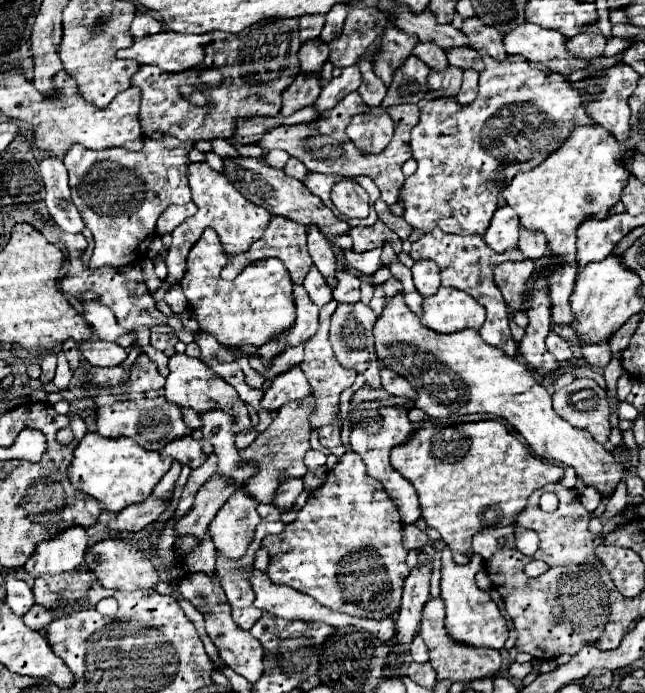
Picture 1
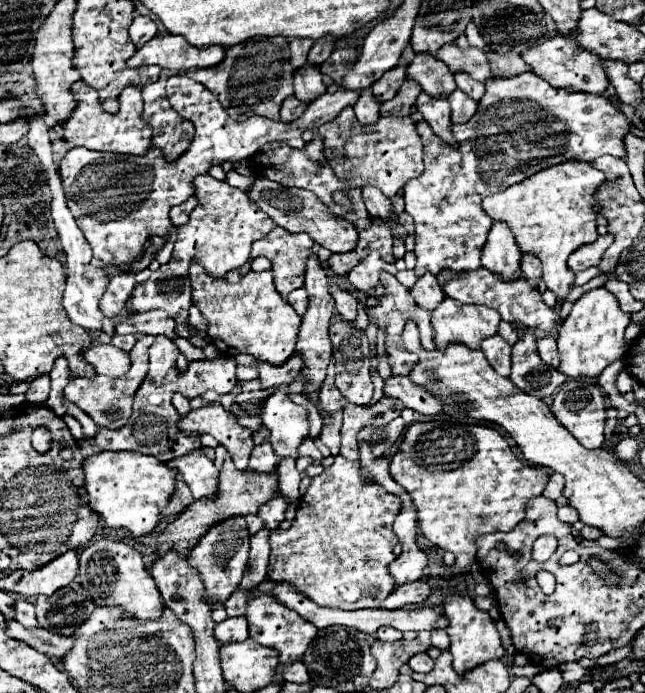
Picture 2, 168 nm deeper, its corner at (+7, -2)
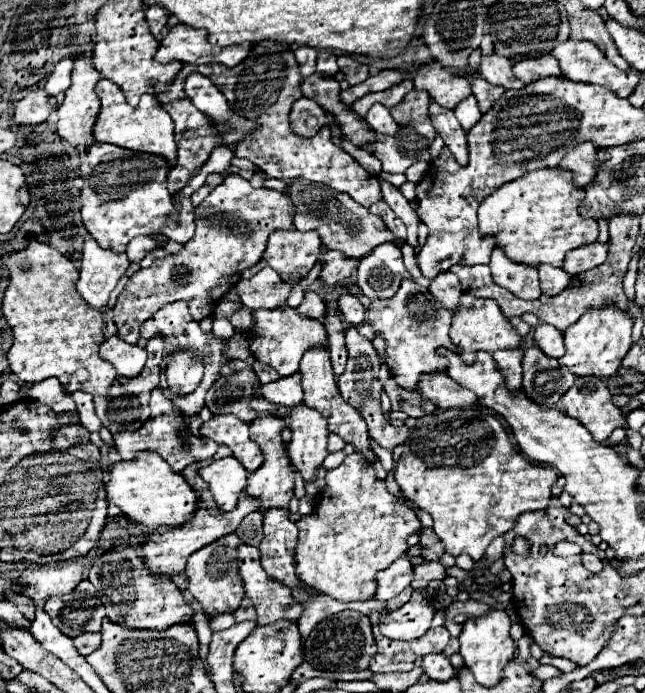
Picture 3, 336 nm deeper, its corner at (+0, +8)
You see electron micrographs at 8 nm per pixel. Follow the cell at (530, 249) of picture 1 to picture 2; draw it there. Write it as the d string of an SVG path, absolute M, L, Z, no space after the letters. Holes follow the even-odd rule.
M523 254L521 272L525 274L525 278L531 282L531 286L535 290L541 288L541 262L539 262L539 258L533 258L531 254Z

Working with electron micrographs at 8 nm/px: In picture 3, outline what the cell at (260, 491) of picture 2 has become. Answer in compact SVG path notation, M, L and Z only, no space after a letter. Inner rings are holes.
M246 492L240 494L240 500L236 504L236 508L232 512L218 512L218 514L212 514L208 508L198 508L194 514L192 514L192 520L188 520L188 524L182 524L182 526L176 526L176 528L168 528L166 530L166 536L160 538L160 560L152 558L152 556L144 556L144 564L146 568L152 572L152 574L166 574L166 576L172 576L176 572L182 572L184 566L186 566L186 558L190 554L194 554L196 550L200 550L202 546L218 540L220 536L226 536L228 532L234 532L240 524L240 520L250 514L252 510L258 510L260 508L260 500L248 496ZM166 554L174 554L170 558L166 558Z

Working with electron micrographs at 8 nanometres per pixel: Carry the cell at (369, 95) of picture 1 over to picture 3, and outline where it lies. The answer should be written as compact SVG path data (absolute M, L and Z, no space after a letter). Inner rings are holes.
M374 104L368 114L366 114L366 122L372 130L382 132L382 134L396 134L398 132L398 124L392 120L388 108L384 108L382 104Z

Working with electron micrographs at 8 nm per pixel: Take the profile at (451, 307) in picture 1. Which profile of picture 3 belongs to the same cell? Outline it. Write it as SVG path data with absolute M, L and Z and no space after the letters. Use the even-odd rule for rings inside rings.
M466 292L460 296L460 308L456 308L456 312L452 312L450 338L458 346L458 350L460 350L458 356L464 362L474 362L472 352L476 352L476 350L496 352L496 350L504 350L504 348L518 348L522 344L522 338L512 328L508 318L500 312L500 306L494 300L474 298Z

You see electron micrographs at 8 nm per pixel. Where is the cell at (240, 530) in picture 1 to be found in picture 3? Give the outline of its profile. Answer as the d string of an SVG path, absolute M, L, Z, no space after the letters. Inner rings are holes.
M232 532L228 536L222 536L222 540L214 540L212 544L200 548L200 552L194 552L188 558L188 564L186 564L186 576L190 578L188 590L202 604L208 616L234 612L240 606L240 600L244 598L244 586L240 580L238 556L236 556L238 546L240 546L240 538L236 532Z

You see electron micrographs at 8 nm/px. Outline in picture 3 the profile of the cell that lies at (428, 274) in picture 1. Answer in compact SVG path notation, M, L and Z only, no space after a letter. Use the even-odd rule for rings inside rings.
M440 272L440 276L432 278L432 284L428 290L448 310L454 310L458 306L458 298L462 294L460 280L452 272Z

